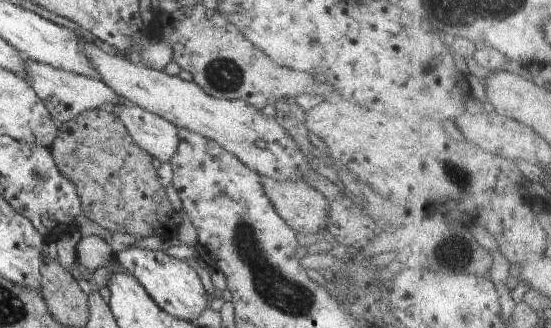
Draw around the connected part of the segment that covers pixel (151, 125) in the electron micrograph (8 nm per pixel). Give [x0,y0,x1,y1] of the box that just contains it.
[112,101,180,163]

